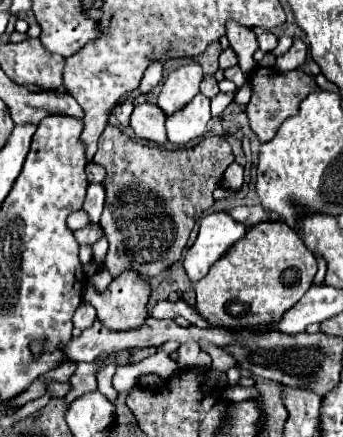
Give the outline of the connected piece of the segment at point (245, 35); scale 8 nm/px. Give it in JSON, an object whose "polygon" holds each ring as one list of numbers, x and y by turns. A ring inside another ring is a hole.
{"polygon":[[230,21,226,27,228,27,226,37,228,37,230,47,234,49,234,53,238,57,238,67,244,71,244,75,250,75,256,67,256,61,254,61,254,53,258,51,256,35,252,29,240,27,234,21]]}

